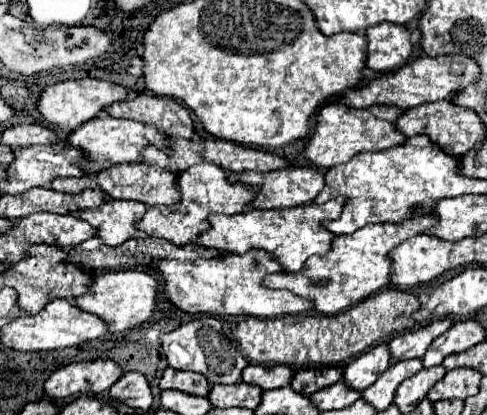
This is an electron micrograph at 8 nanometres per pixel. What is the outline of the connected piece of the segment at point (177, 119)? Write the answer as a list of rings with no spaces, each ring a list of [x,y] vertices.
[[[141,93],[133,101],[127,99],[109,105],[107,111],[113,117],[125,117],[147,125],[155,125],[159,131],[167,135],[177,135],[183,139],[191,139],[195,135],[195,127],[189,111],[169,97]]]

